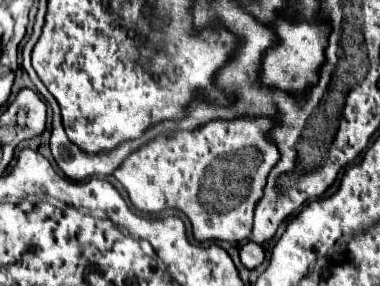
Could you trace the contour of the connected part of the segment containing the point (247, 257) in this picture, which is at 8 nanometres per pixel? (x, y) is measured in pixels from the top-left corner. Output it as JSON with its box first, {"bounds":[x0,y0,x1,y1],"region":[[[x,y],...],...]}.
{"bounds":[241,241,265,269],"region":[[[247,241],[247,243],[241,247],[241,263],[243,263],[247,269],[255,269],[257,265],[263,263],[263,259],[265,259],[263,245],[253,243],[253,241]]]}

